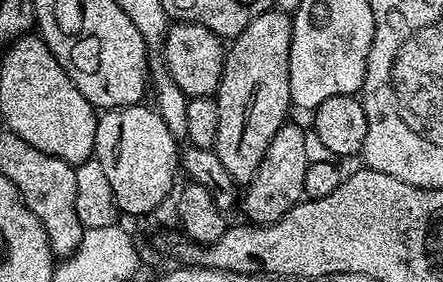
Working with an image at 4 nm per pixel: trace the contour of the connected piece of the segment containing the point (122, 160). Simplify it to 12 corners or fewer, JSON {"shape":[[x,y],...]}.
{"shape":[[155,108],[96,119],[121,214],[152,213],[178,177],[178,138]]}

